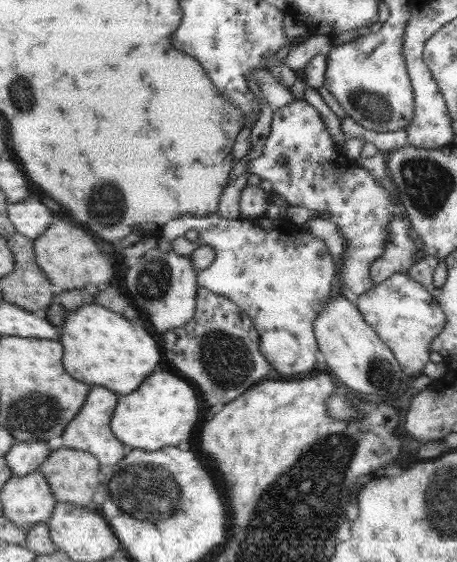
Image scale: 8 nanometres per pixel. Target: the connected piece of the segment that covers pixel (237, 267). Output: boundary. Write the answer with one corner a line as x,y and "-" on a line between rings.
217,213
196,217
183,215
167,221
158,229
158,237
173,241
181,236
194,237
200,246
210,244
215,250
215,259
210,266
198,273
196,284
215,294
224,296
241,307
253,321
260,337
260,354
271,368
286,376
311,371
316,364
318,344
314,333
314,322
330,299
331,286
335,278
335,262
325,243
303,228
293,226
285,218
270,219
224,219

